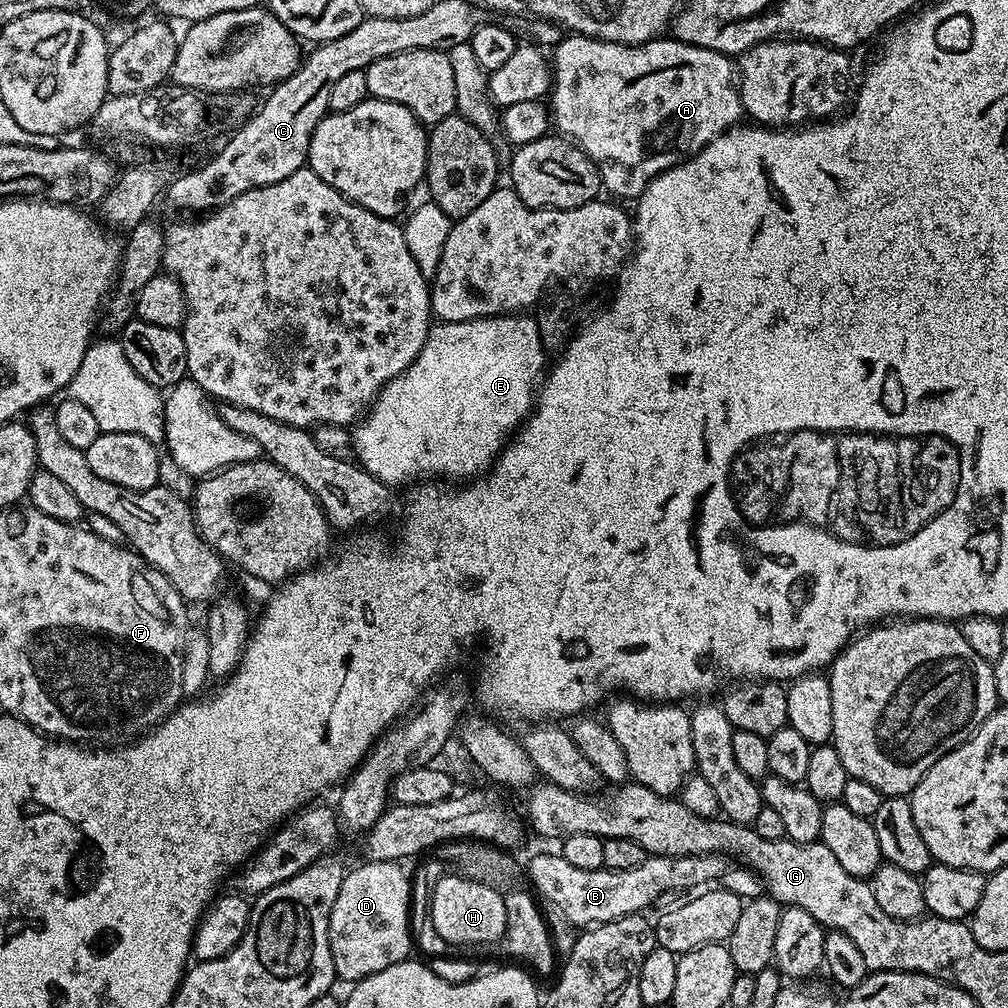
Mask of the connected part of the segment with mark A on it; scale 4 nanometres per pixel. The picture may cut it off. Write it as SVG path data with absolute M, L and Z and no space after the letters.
M568 34L561 39L560 43L555 45L554 51L550 56L550 67L552 69L552 86L550 89L550 120L554 125L555 131L559 135L570 138L573 144L577 144L579 148L584 151L595 163L596 169L600 172L600 179L603 187L608 188L616 196L632 196L631 198L638 198L646 190L648 183L653 180L658 174L662 174L666 170L670 170L675 164L680 164L684 160L689 160L691 156L696 156L700 153L704 147L710 143L714 138L718 138L722 133L728 131L729 128L735 128L741 123L740 116L745 115L744 103L740 100L740 89L738 87L738 76L734 71L734 64L729 57L725 56L722 52L715 52L714 50L706 50L705 48L699 48L693 44L683 44L681 40L675 38L657 38L646 42L645 44L615 44L614 42L606 42L605 40L596 40L593 36L578 36L575 34Z

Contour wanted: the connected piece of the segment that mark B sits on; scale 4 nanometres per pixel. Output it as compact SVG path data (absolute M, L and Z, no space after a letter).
M552 851L540 852L529 862L528 876L532 879L531 887L541 897L544 895L560 911L557 913L563 919L577 930L587 930L623 916L643 913L648 910L644 908L651 909L656 900L667 892L687 893L688 888L700 890L715 885L729 867L729 857L715 852L693 856L648 856L642 866L634 866L630 870L610 870L605 867L578 870L578 866L570 866L566 858Z

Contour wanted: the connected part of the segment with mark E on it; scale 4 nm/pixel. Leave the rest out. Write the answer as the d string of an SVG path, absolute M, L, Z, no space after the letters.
M528 314L433 323L418 358L381 390L366 415L355 425L352 432L355 459L371 476L389 486L407 480L440 478L436 476L445 476L448 482L471 481L492 467L510 437L527 420L538 395L538 381L546 368L544 359L540 331Z

